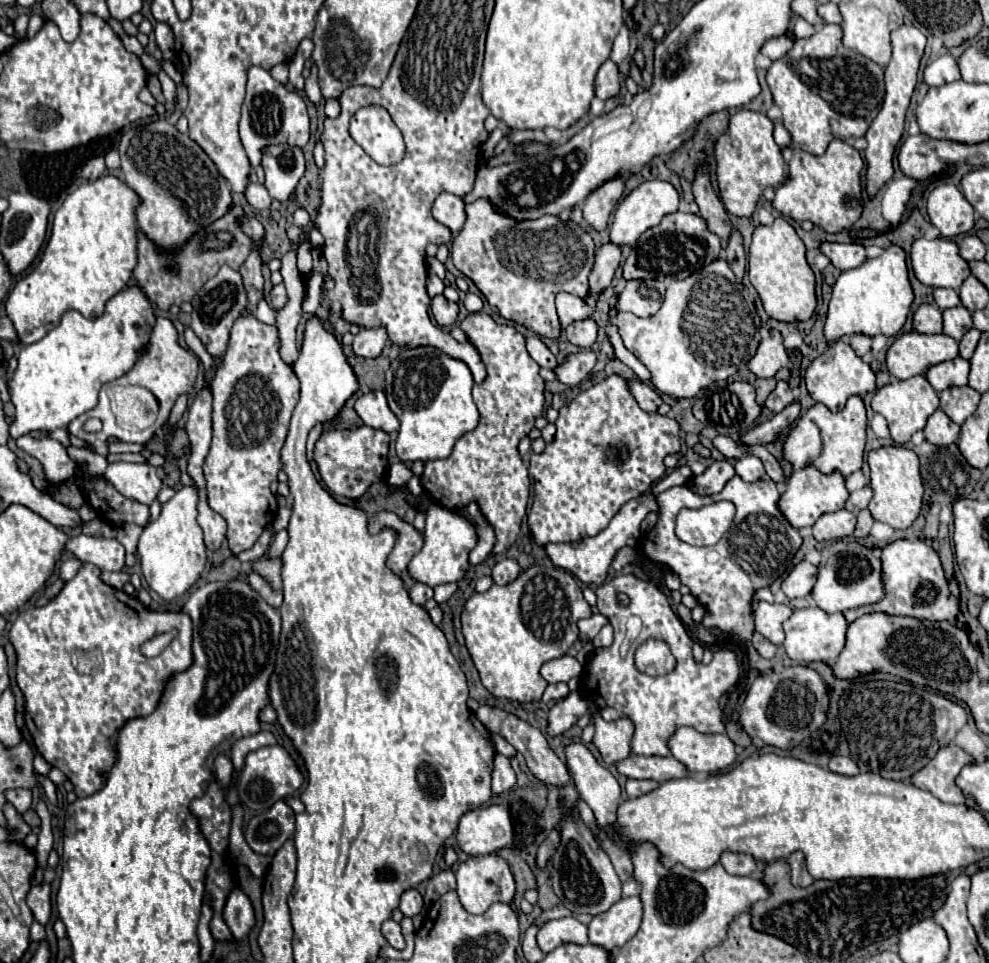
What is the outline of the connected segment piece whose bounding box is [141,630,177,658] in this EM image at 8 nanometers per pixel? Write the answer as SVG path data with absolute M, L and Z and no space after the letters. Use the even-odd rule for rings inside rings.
M171 630L170 633L155 636L141 646L141 652L148 658L157 656L169 645L175 636L177 636L177 630Z

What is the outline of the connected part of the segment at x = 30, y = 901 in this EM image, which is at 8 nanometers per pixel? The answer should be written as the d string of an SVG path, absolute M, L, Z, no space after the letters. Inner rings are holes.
M49 884L31 886L31 890L27 894L27 906L31 908L31 912L39 924L47 924L47 920L51 916L51 888L49 888Z

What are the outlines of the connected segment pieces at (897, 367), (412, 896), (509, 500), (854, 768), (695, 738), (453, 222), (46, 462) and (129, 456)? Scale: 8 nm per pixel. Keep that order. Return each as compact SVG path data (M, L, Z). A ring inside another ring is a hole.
M907 332L901 334L887 350L887 368L895 378L905 380L925 374L931 366L957 356L959 344L947 334L927 336L919 332Z
M409 888L409 890L403 892L401 904L399 904L403 916L411 916L413 918L415 914L419 914L421 906L423 906L423 896L415 888Z
M477 312L461 322L461 330L477 348L487 368L485 382L473 388L481 420L475 430L457 440L449 458L425 462L421 484L435 504L453 512L471 500L479 502L481 512L497 534L493 554L503 554L515 542L527 510L531 478L517 452L517 444L533 430L535 418L543 414L545 380L539 376L539 364L525 350L525 336L513 324L497 324L489 314Z
M833 756L829 760L829 770L835 774L843 774L843 776L855 776L859 774L859 766L847 758L847 756Z
M687 726L677 728L669 738L669 748L691 774L723 772L737 758L735 744L725 734L701 734Z
M443 192L433 204L433 218L457 234L465 224L465 202L461 196Z
M21 436L17 438L17 446L27 454L35 456L43 464L45 476L49 482L55 482L55 484L65 482L75 474L75 464L67 456L67 450L59 440L53 438L35 440L31 436Z
M109 453L107 462L145 462L145 458L139 453Z

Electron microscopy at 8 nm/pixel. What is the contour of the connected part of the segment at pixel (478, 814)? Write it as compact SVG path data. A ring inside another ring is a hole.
M505 804L479 806L461 816L457 828L459 848L471 856L485 856L513 842L513 820Z

